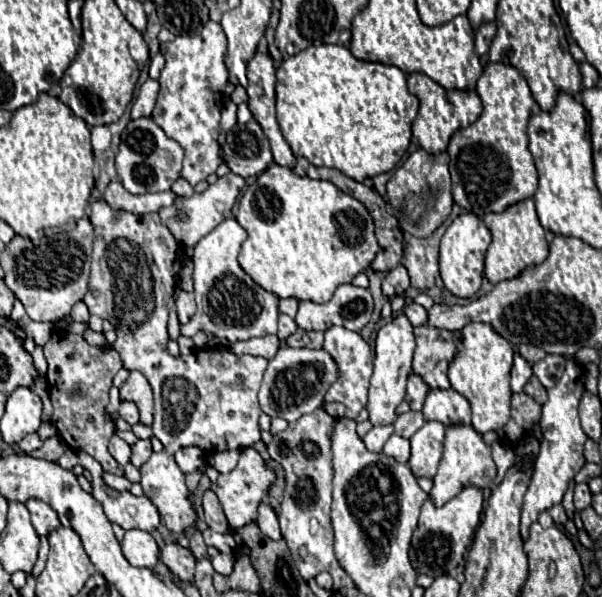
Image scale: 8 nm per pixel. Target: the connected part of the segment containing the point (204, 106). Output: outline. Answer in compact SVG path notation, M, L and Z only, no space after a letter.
M208 21L200 35L196 37L176 37L174 41L160 45L166 57L166 67L160 73L160 93L152 113L156 125L180 143L184 149L182 177L190 185L204 181L222 163L218 155L218 135L220 135L220 105L224 87L228 83L228 69L224 65L226 37L218 23Z

